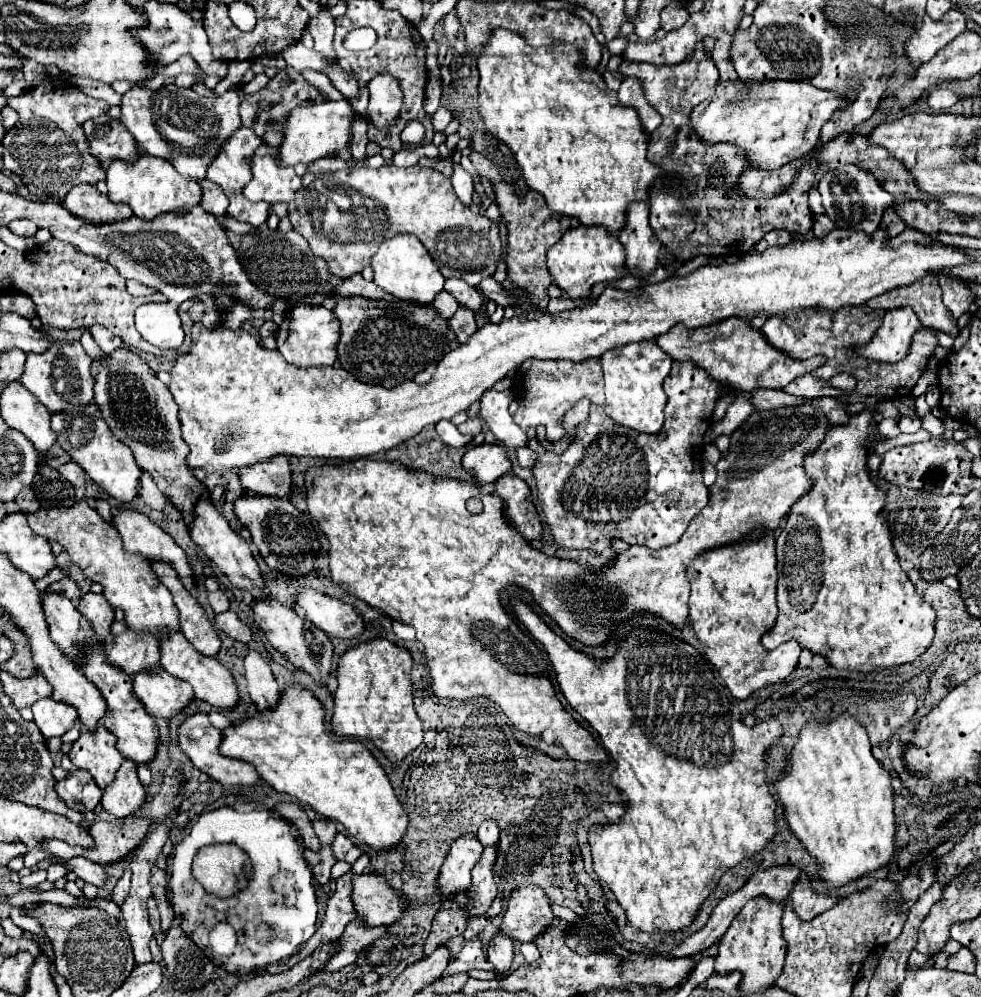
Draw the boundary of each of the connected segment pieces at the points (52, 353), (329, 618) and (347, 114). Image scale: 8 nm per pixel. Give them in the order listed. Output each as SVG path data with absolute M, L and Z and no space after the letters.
M79 341L53 345L49 351L35 355L27 355L25 373L21 377L23 387L33 393L39 403L43 403L51 413L69 411L75 405L89 405L93 403L93 377L91 377L91 357L85 353Z
M303 591L295 609L329 637L353 639L363 633L363 619L351 605L339 599L331 599L319 591Z
M347 99L325 101L319 105L293 109L283 129L285 141L279 147L279 163L285 167L293 167L297 163L311 163L321 157L339 157L343 161L349 161L351 159L349 141L351 141L353 117L355 117L355 111Z

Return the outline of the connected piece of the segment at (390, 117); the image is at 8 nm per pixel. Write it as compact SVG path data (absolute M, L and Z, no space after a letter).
M375 75L369 81L369 107L363 113L367 123L375 127L391 127L399 119L403 105L403 93L399 81L391 75Z

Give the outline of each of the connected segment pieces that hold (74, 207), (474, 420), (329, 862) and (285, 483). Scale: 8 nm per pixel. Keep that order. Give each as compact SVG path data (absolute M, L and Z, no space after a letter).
M79 185L73 187L65 197L65 209L79 217L81 221L93 223L93 225L105 225L107 221L125 221L131 217L131 209L127 205L111 203L107 195L99 193L93 185Z
M471 417L465 423L459 425L461 433L469 433L469 435L477 435L481 431L481 419L479 417Z
M323 845L319 853L313 853L313 851L305 851L305 859L307 863L311 865L311 871L313 871L313 877L319 885L325 885L329 883L329 877L331 877L331 867L335 865L335 857L333 857L333 851L329 845Z
M275 457L259 465L239 469L243 489L253 495L287 497L291 493L291 467L287 457Z

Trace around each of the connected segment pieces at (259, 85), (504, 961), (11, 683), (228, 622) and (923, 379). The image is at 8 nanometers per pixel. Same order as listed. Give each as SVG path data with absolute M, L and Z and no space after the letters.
M259 73L259 75L255 75L255 77L253 77L249 83L245 83L245 85L243 85L243 93L245 93L245 95L255 93L255 91L263 89L263 87L267 85L267 81L269 81L269 79L267 79L263 73Z
M497 933L487 945L487 959L493 965L493 973L497 977L503 977L513 961L513 939L505 937L503 933Z
M1 671L1 683L5 693L11 697L11 701L19 711L23 707L31 707L35 701L43 697L51 697L51 685L43 675L37 675L31 679L15 679L9 673Z
M225 611L225 613L219 613L217 617L215 617L215 621L217 621L217 627L227 635L227 637L231 637L231 639L235 639L235 641L241 641L241 643L249 643L251 641L251 631L249 631L249 627L237 617L237 613L235 611Z
M927 370L923 375L918 379L915 387L913 387L911 393L918 397L922 394L925 394L928 386L937 379L937 374L932 370Z

